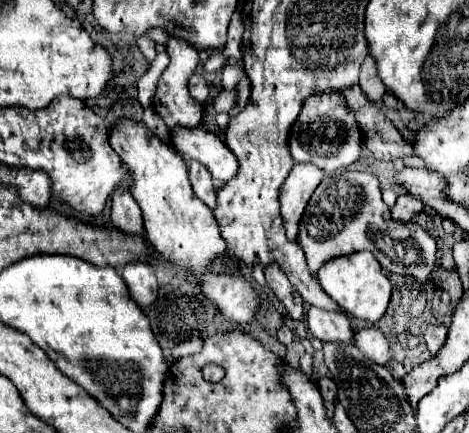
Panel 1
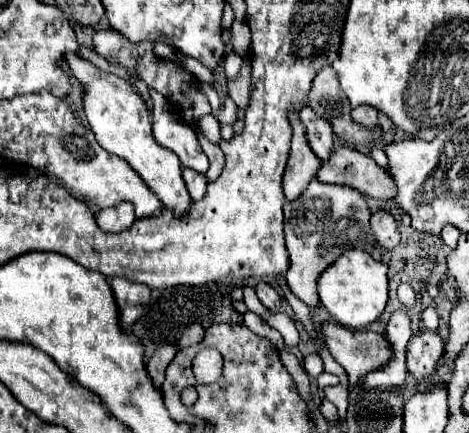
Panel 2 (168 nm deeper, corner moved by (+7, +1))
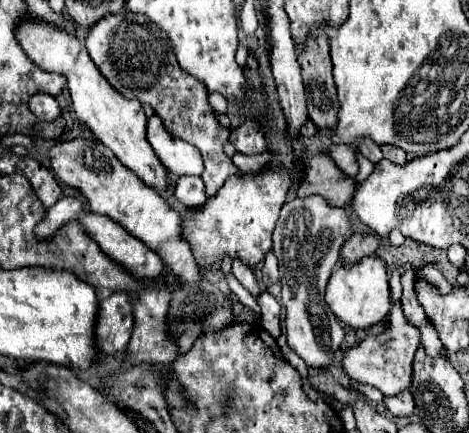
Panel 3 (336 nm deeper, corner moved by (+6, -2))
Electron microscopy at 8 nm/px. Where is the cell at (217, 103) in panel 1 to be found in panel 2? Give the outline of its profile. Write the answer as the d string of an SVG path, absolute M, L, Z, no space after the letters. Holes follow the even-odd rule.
M235 52L227 54L225 56L225 64L223 64L227 78L235 78L237 72L239 72L239 68L241 68L241 64L243 64L243 58L239 54L235 54Z

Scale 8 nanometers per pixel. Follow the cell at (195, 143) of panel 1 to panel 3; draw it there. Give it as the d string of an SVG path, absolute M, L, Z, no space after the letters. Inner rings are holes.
M158 115L148 119L148 143L154 147L154 153L170 175L202 175L204 161L198 149L170 135Z

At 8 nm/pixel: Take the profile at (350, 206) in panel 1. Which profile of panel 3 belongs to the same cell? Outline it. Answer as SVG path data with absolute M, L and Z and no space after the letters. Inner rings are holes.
M310 195L304 199L296 197L292 201L286 201L274 229L274 255L280 263L280 303L286 309L288 345L310 367L330 365L334 353L340 349L340 343L344 339L342 325L324 301L324 291L332 269L340 259L340 249L350 239L350 235L350 211L344 207L328 205L326 199L320 195Z

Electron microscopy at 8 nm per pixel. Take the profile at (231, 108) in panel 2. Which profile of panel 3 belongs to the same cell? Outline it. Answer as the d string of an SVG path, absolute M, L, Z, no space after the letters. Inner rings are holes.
M116 13L104 17L94 25L86 37L86 49L108 79L108 83L128 99L138 99L140 103L152 105L158 117L162 117L166 129L190 145L194 145L204 157L202 179L206 183L206 195L212 197L216 189L224 185L230 175L240 175L232 159L224 153L222 145L230 137L230 129L222 127L214 117L214 111L208 103L208 91L202 81L186 73L178 63L166 41L166 35L158 25L146 21L142 15L134 13Z

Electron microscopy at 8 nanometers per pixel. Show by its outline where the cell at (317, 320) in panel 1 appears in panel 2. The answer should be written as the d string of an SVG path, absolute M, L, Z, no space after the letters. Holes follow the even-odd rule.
M323 324L323 332L321 338L325 340L331 356L345 368L347 378L349 378L349 390L355 388L355 384L359 380L363 380L369 372L373 370L381 370L383 366L389 364L389 360L393 358L393 350L389 340L385 338L383 332L373 332L373 330L349 330L345 326L337 326L337 324Z

